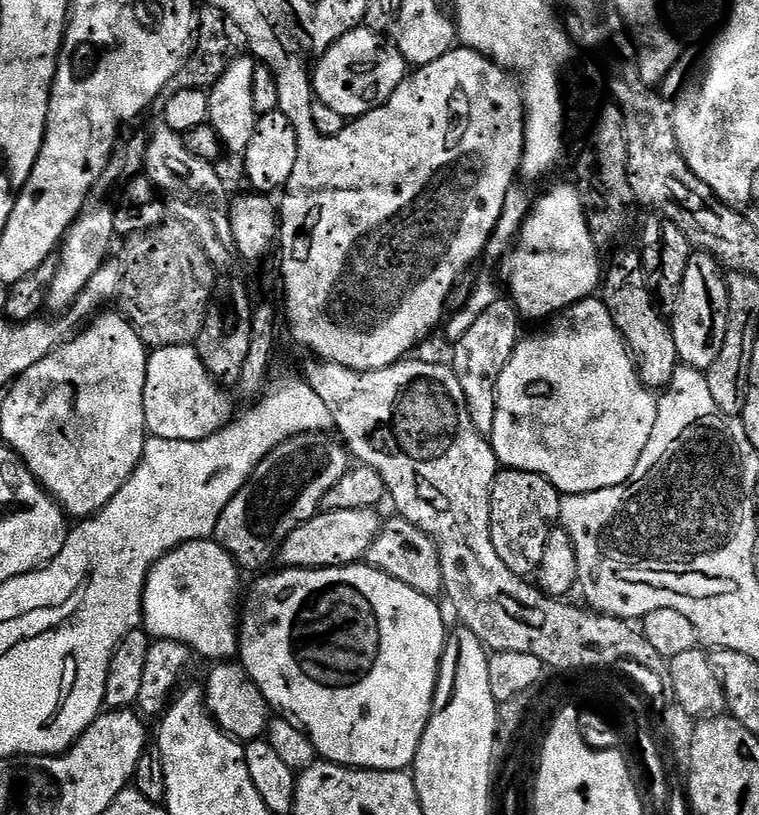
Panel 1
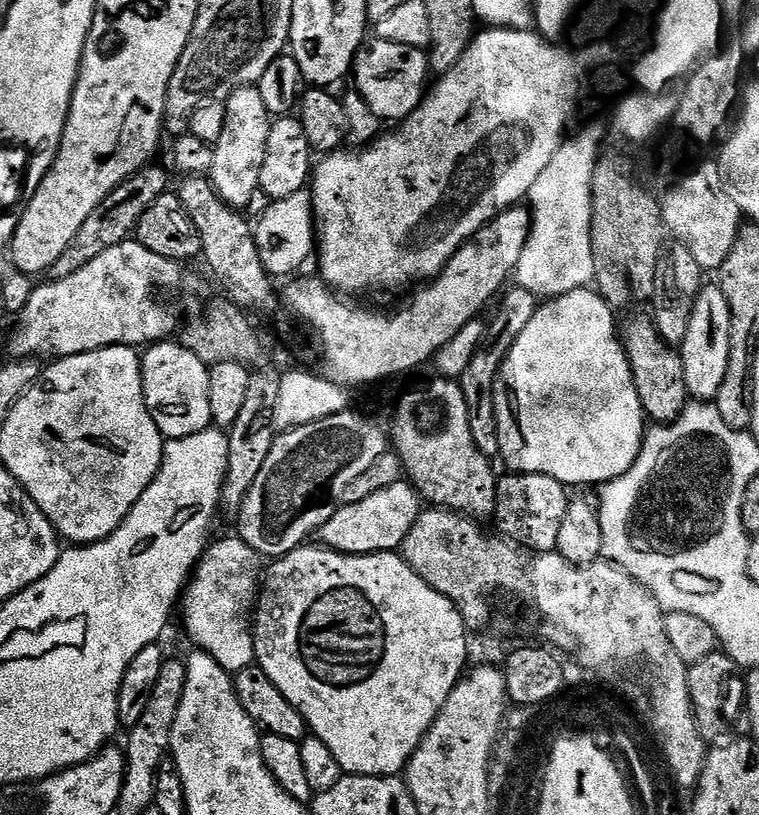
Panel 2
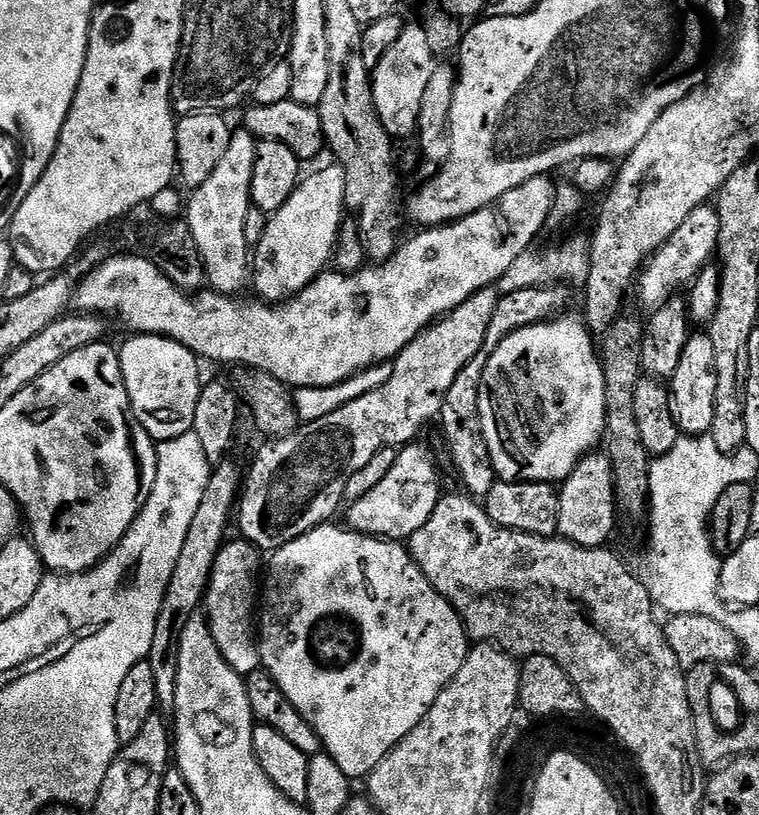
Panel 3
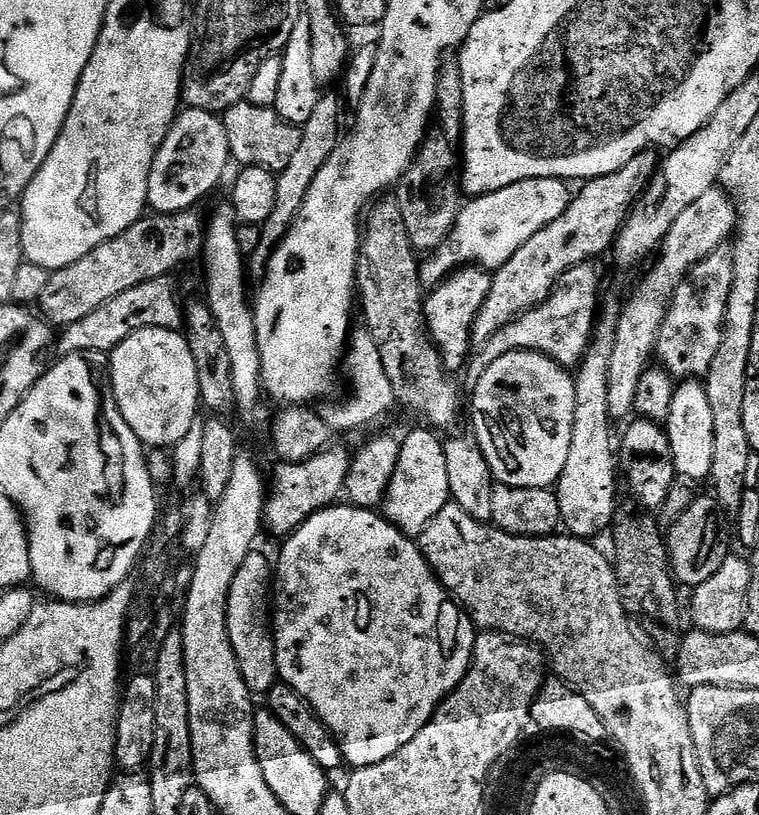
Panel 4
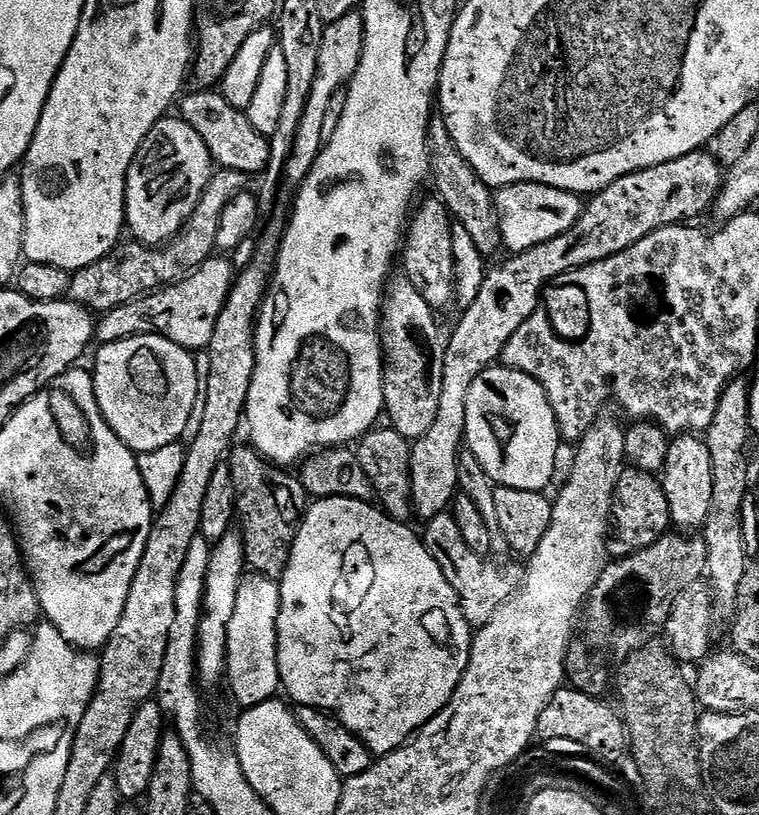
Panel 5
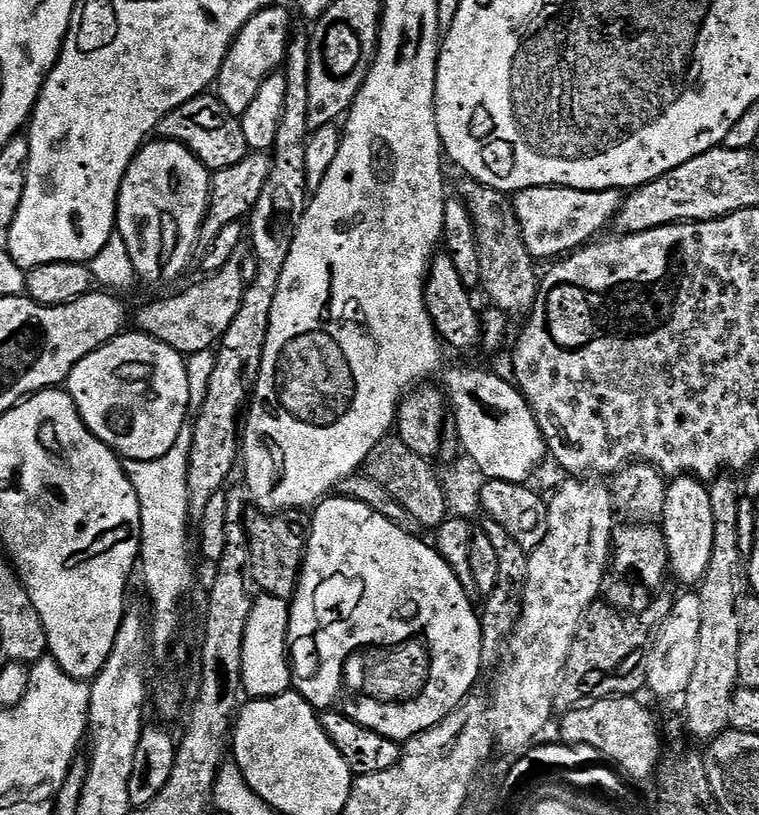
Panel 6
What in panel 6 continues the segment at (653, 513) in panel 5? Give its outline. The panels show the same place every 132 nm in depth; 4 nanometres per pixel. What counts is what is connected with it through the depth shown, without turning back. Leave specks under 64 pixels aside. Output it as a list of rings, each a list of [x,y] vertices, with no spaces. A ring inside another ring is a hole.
[[[628,522],[623,526],[625,528],[617,527],[614,532],[610,567],[604,577],[602,596],[613,608],[625,614],[644,614],[640,612],[647,608],[649,611],[652,591],[670,572],[666,538],[663,527],[652,522]]]

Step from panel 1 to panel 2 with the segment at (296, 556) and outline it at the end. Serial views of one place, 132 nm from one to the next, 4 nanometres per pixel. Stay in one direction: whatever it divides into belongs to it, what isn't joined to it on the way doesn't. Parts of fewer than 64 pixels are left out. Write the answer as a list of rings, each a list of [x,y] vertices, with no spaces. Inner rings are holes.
[[[395,482],[370,494],[354,505],[339,505],[332,517],[320,527],[319,543],[343,556],[365,556],[371,552],[396,552],[422,511],[422,501],[408,482]]]

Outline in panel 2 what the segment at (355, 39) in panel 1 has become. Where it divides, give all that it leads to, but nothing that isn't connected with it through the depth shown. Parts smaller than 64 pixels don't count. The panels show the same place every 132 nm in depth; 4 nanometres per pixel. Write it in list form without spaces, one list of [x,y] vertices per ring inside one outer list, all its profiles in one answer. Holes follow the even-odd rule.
[[[372,38],[357,52],[350,72],[353,77],[356,75],[356,92],[360,100],[367,104],[368,111],[381,122],[400,122],[426,95],[428,76],[430,77],[428,52],[423,48]]]

